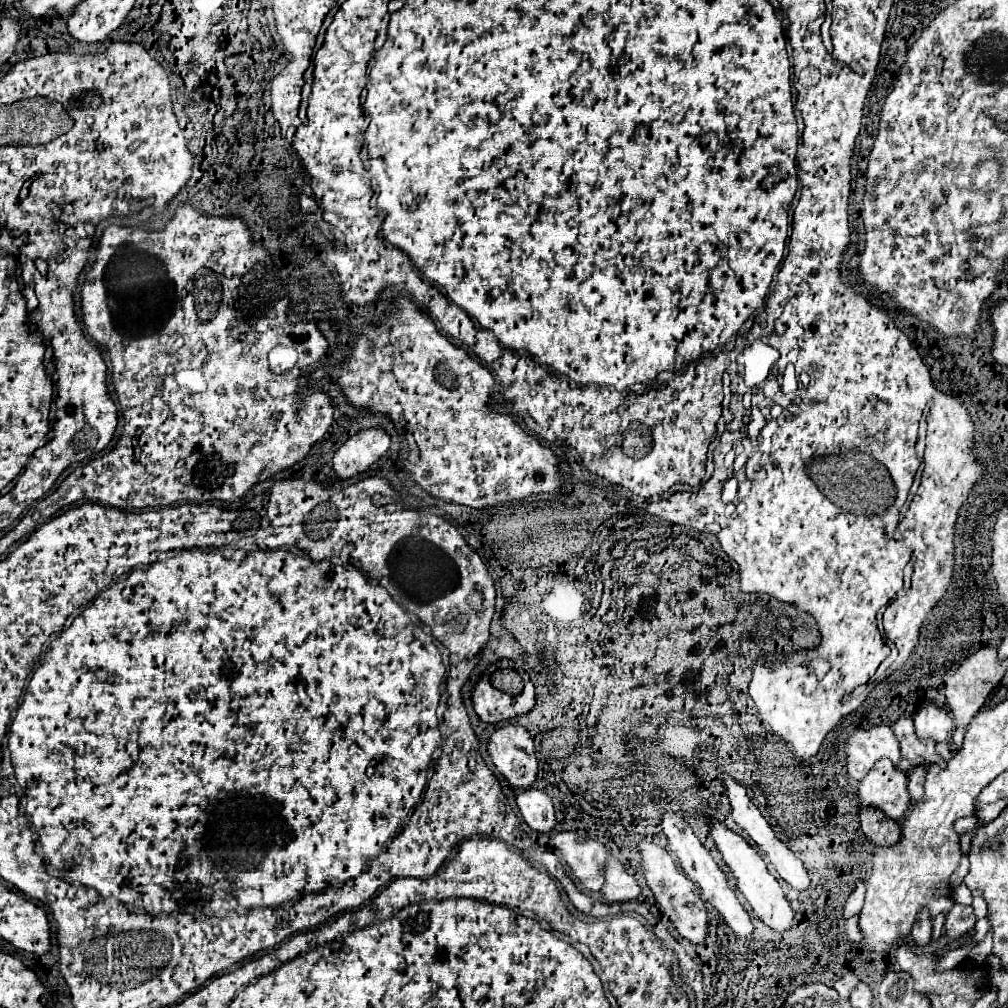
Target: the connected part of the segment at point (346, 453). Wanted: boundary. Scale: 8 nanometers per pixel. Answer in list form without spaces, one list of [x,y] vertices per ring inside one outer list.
[[[381,428],[361,430],[351,436],[333,456],[333,470],[339,480],[369,470],[389,448],[389,434]]]

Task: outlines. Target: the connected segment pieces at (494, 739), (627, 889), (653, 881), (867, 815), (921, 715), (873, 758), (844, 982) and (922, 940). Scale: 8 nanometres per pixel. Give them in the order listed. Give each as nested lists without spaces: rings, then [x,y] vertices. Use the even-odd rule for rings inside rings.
[[[517,724],[497,728],[487,742],[487,752],[495,768],[515,788],[529,788],[537,776],[537,758],[531,734]]]
[[[609,856],[605,862],[605,886],[601,886],[599,894],[605,902],[613,904],[637,898],[641,894],[641,888],[635,878],[627,874],[625,868],[613,856]]]
[[[641,842],[639,854],[641,854],[641,868],[643,868],[645,882],[651,888],[657,906],[673,922],[673,926],[677,928],[677,932],[683,938],[687,938],[695,944],[701,944],[707,936],[707,910],[705,910],[705,904],[701,902],[701,898],[697,896],[693,882],[689,882],[689,878],[685,878],[685,874],[677,870],[671,854],[667,850],[655,846],[653,842]]]
[[[859,802],[859,822],[863,834],[875,846],[893,846],[901,840],[901,828],[895,820],[885,816],[877,806],[861,806]]]
[[[935,704],[921,706],[915,714],[915,732],[919,738],[933,738],[937,742],[945,742],[951,734],[951,728],[953,720],[949,718],[949,714]]]
[[[889,726],[861,728],[847,738],[845,760],[849,778],[861,780],[879,758],[889,758],[893,764],[899,762],[899,742]]]
[[[847,972],[847,974],[843,974],[835,984],[833,984],[833,988],[839,992],[839,998],[849,998],[849,992],[855,988],[859,984],[859,978],[855,976],[855,974],[851,974],[851,972]]]
[[[921,910],[921,914],[917,916],[917,922],[913,926],[911,938],[915,942],[915,946],[925,946],[931,940],[931,920],[929,920],[929,912]]]

